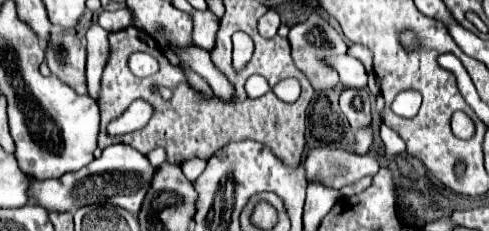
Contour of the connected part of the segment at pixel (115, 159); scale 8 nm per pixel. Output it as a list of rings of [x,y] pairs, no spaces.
[[[115,144],[105,148],[101,158],[95,158],[89,166],[77,172],[67,172],[63,174],[63,178],[55,178],[55,180],[33,180],[33,184],[29,186],[29,194],[43,208],[57,212],[69,212],[87,204],[109,202],[137,214],[141,210],[141,204],[145,200],[145,194],[155,174],[157,168],[151,166],[145,154],[125,144]]]

